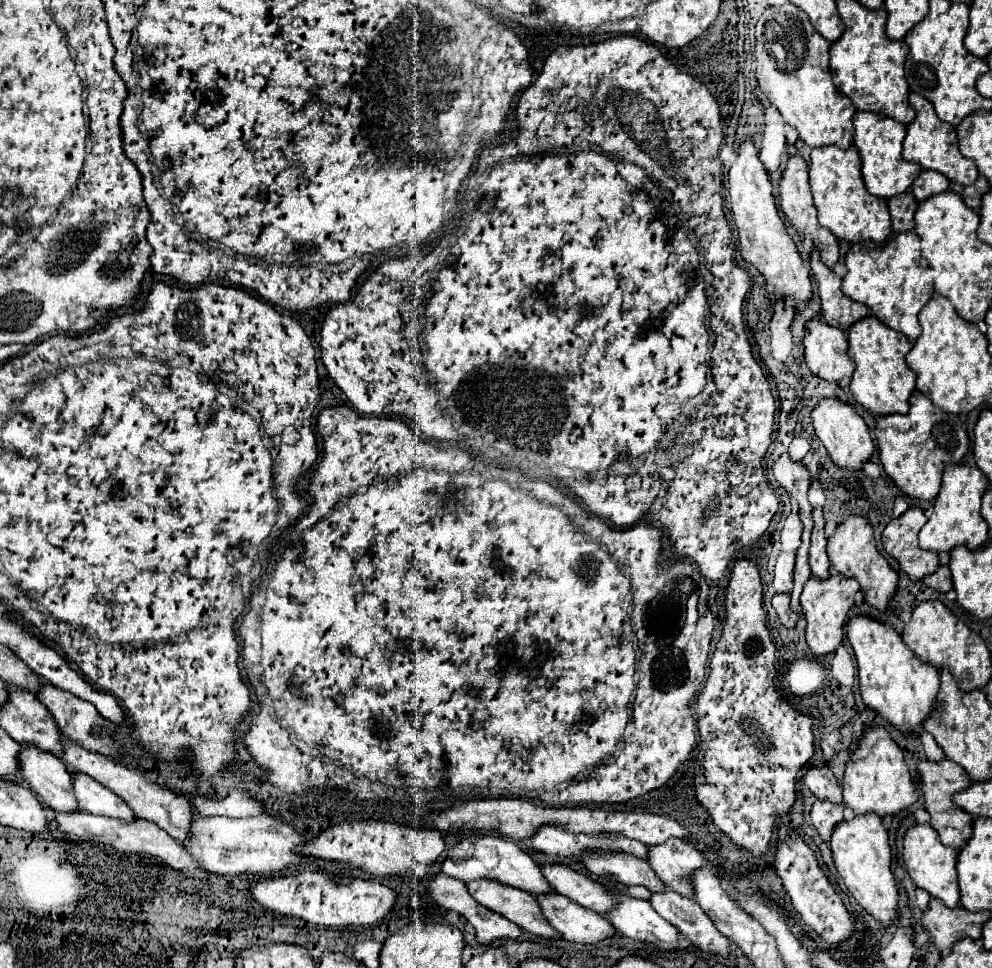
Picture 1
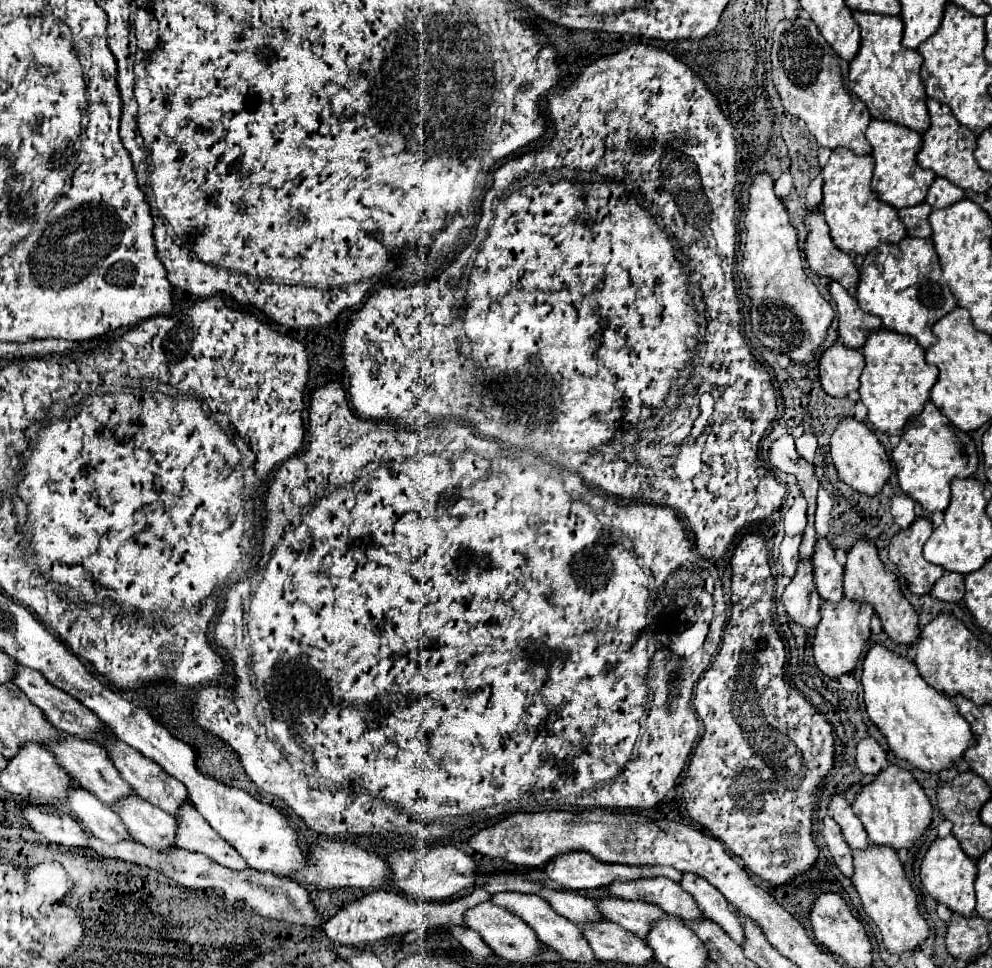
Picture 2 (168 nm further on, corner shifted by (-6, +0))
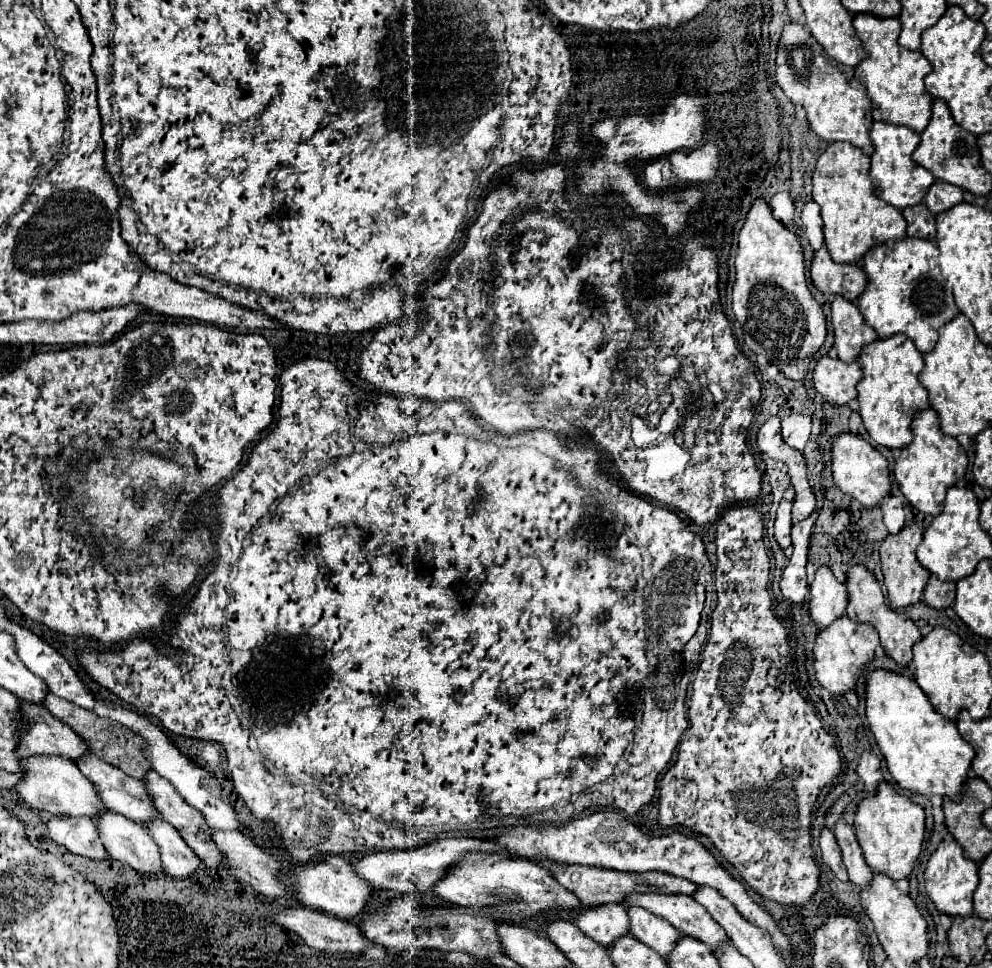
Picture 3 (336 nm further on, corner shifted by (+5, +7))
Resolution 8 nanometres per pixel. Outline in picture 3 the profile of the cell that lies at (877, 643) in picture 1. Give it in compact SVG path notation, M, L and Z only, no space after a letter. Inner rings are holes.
M873 669L865 673L865 705L869 729L887 759L893 779L903 789L957 801L961 783L973 761L973 749L961 737L955 721L937 713L913 679L889 669Z

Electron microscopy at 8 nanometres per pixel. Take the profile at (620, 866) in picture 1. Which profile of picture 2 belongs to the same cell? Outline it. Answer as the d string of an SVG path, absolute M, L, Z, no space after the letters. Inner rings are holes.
M650 878L634 882L614 882L610 896L620 900L644 900L660 906L668 916L678 920L704 918L692 896L676 882L668 878Z

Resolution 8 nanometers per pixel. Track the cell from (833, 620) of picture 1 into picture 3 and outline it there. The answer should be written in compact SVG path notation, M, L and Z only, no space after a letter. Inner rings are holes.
M847 615L837 617L831 625L823 627L815 637L813 667L817 671L819 683L831 693L839 693L839 695L843 695L847 689L853 689L855 679L865 671L865 665L875 657L877 645L879 645L879 637L873 625L851 621Z

